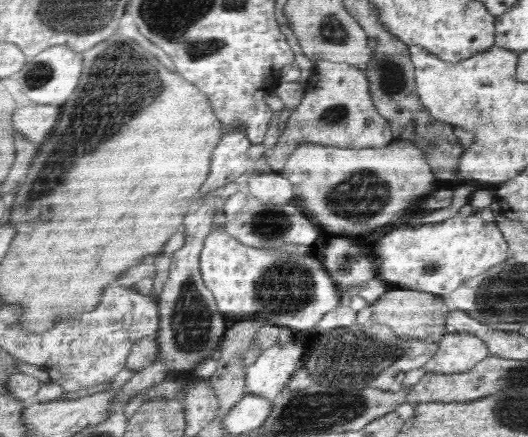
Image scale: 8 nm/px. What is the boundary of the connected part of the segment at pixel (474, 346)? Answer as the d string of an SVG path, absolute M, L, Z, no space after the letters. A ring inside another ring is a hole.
M468 332L446 333L440 338L439 347L424 364L431 373L454 374L470 370L477 362L490 355L487 344Z

